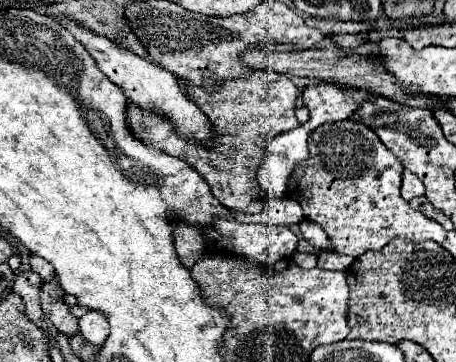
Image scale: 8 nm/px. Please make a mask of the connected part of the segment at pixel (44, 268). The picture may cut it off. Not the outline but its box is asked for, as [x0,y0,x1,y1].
[30,254,54,280]

